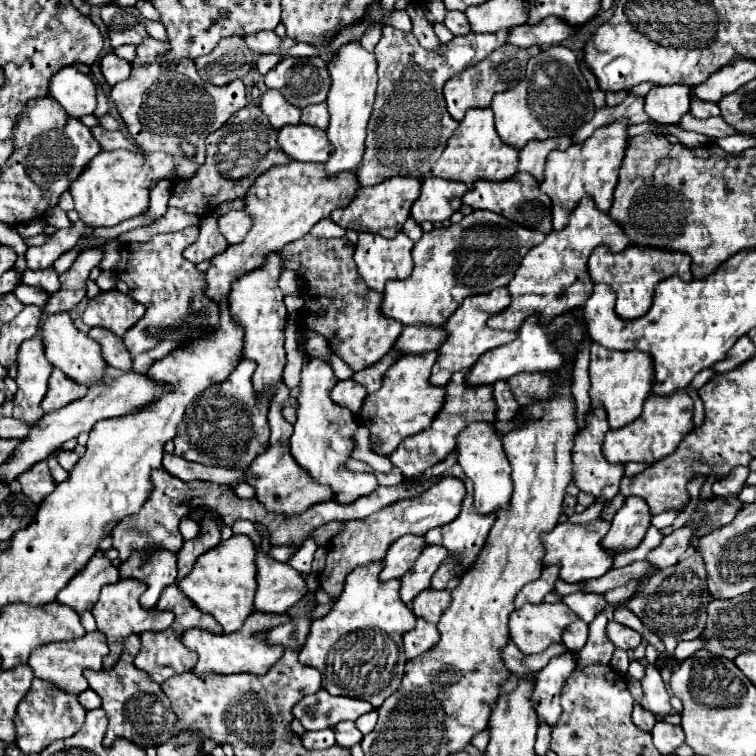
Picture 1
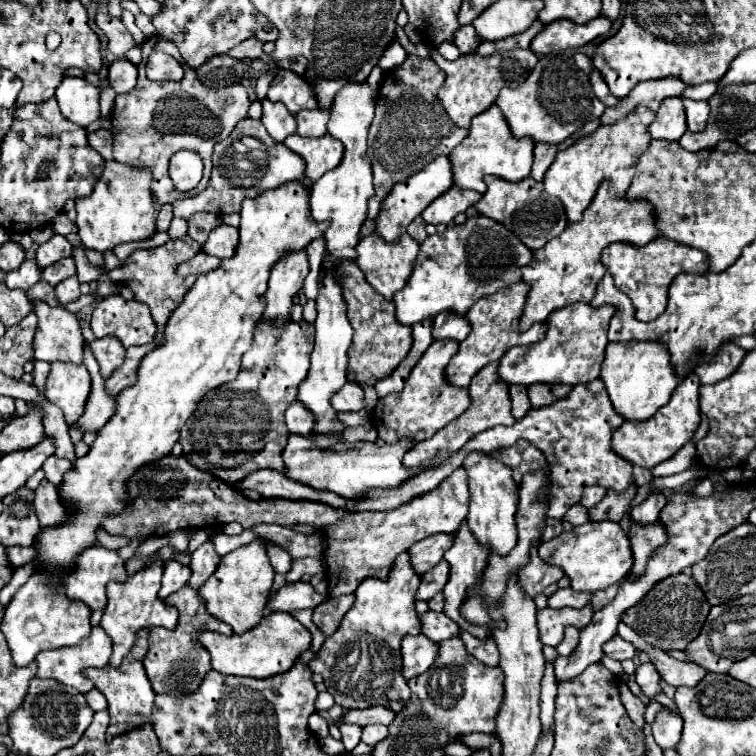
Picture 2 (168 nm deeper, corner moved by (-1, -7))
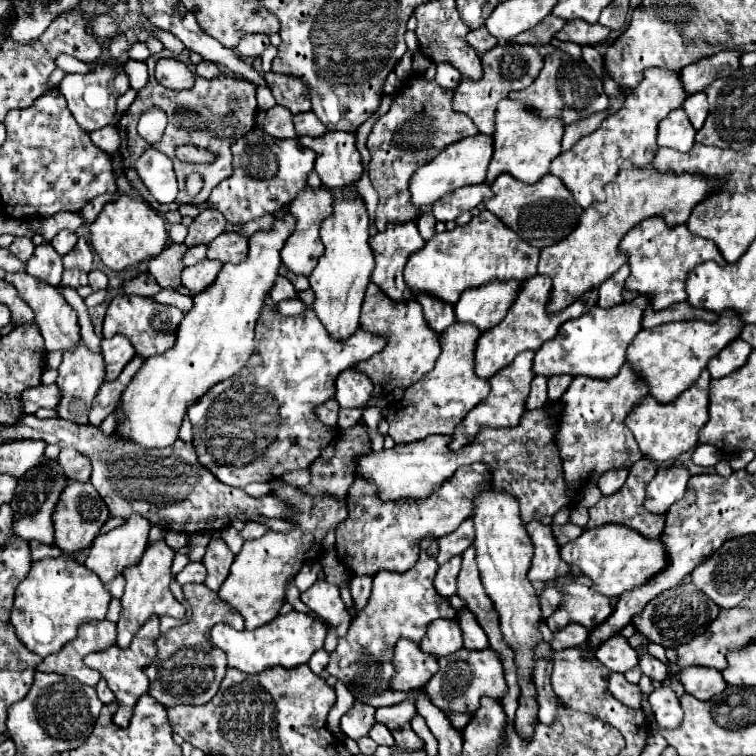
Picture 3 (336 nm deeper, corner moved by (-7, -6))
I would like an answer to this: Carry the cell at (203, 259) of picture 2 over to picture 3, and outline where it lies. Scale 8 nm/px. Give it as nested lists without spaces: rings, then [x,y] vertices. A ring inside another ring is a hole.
[[[202,259],[196,265],[190,265],[182,271],[182,285],[188,287],[192,291],[192,295],[196,295],[214,281],[220,267],[222,267],[222,263],[218,263],[218,261]]]

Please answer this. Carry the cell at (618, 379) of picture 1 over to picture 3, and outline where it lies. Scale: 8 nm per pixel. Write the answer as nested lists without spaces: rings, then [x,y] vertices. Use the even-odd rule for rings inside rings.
[[[720,315],[716,323],[680,321],[652,329],[642,329],[626,349],[626,365],[648,385],[648,395],[658,403],[674,401],[682,391],[696,383],[708,359],[716,357],[742,331],[742,323],[734,315]]]

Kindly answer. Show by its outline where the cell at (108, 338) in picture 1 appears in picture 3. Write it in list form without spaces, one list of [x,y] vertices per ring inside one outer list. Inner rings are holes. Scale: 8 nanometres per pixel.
[[[114,335],[112,339],[102,339],[102,357],[106,363],[106,381],[120,375],[124,365],[136,355],[132,343],[124,335]]]

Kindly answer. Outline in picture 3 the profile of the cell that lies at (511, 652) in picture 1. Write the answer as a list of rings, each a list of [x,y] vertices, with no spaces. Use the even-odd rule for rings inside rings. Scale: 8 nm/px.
[[[462,609],[460,617],[460,627],[462,627],[462,633],[464,633],[464,647],[466,649],[486,649],[488,647],[488,641],[486,641],[486,635],[484,631],[478,627],[478,621],[474,619],[474,615],[470,615],[470,611]]]

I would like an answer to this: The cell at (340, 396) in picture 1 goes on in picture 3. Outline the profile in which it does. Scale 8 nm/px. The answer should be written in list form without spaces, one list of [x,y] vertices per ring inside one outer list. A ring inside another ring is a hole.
[[[346,369],[336,379],[334,399],[344,409],[362,409],[372,397],[372,383],[366,375],[354,369]]]

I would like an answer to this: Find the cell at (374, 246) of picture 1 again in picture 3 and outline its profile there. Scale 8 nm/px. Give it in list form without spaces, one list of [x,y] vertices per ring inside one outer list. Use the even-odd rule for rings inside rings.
[[[406,221],[402,225],[390,225],[390,227],[386,227],[386,231],[376,233],[374,237],[370,237],[370,247],[372,247],[374,259],[376,259],[376,267],[372,271],[370,281],[376,283],[394,301],[412,299],[410,291],[406,291],[406,283],[402,283],[402,269],[404,269],[408,257],[424,247],[424,239],[420,237],[420,233],[416,229],[416,223],[414,221]]]

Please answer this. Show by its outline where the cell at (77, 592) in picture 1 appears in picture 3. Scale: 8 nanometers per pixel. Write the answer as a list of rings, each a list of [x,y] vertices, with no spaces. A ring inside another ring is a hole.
[[[132,515],[122,527],[116,527],[112,531],[108,531],[106,535],[98,535],[90,547],[88,557],[84,559],[84,567],[92,573],[96,573],[100,577],[100,581],[104,583],[106,591],[114,597],[120,599],[124,593],[124,579],[122,579],[122,571],[126,567],[132,567],[140,561],[146,545],[148,545],[148,529],[150,523],[146,523],[146,519],[142,519],[140,515]]]

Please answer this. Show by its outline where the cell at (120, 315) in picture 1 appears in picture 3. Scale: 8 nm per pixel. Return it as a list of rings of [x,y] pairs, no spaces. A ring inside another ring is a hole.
[[[118,295],[110,301],[106,317],[104,317],[104,337],[110,339],[116,333],[122,333],[130,339],[136,353],[140,357],[150,357],[156,353],[162,353],[172,347],[174,343],[174,329],[178,329],[178,323],[182,321],[184,313],[172,305],[156,303],[148,297],[136,297],[136,295]]]

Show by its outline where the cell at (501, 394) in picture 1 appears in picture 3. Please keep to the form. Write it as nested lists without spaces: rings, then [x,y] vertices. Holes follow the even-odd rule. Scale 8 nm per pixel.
[[[540,375],[532,379],[530,393],[528,393],[528,399],[526,399],[526,409],[528,409],[528,411],[532,411],[532,409],[542,409],[542,407],[548,403],[548,397],[546,397],[546,381],[548,381],[548,379],[542,379]]]

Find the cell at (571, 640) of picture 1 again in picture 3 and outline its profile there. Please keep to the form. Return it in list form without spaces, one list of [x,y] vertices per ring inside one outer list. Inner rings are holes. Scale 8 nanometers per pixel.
[[[570,623],[562,631],[554,633],[554,641],[550,645],[554,651],[562,651],[568,647],[580,647],[586,643],[586,639],[588,639],[588,629],[578,623]]]

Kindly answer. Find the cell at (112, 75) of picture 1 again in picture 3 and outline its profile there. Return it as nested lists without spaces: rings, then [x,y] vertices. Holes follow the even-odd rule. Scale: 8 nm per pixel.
[[[128,59],[124,63],[124,69],[126,69],[126,75],[130,79],[130,87],[132,89],[142,89],[148,81],[148,71],[146,71],[146,63],[138,63],[138,61],[132,61]]]

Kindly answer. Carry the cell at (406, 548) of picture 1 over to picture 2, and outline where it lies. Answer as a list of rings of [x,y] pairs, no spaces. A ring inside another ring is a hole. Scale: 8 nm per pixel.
[[[434,534],[434,536],[428,536],[420,542],[416,542],[408,550],[414,570],[418,574],[424,574],[430,568],[434,568],[442,560],[444,552],[452,546],[452,542],[454,542],[454,534]]]

